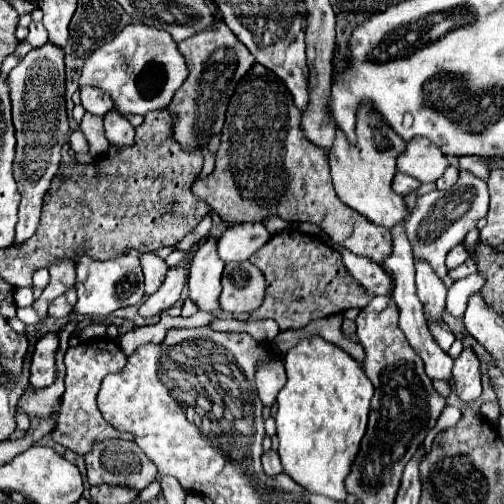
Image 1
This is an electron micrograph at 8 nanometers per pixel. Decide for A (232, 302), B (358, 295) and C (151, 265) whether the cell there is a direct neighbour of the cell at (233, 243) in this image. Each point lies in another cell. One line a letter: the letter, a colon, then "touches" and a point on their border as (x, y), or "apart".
A: touches (236, 261)
B: touches (260, 247)
C: apart

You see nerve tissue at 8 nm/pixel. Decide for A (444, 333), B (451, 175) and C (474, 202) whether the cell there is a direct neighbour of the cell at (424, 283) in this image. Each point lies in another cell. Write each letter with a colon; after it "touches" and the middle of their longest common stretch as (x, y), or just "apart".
A: touches (434, 321)
B: apart
C: touches (430, 266)

